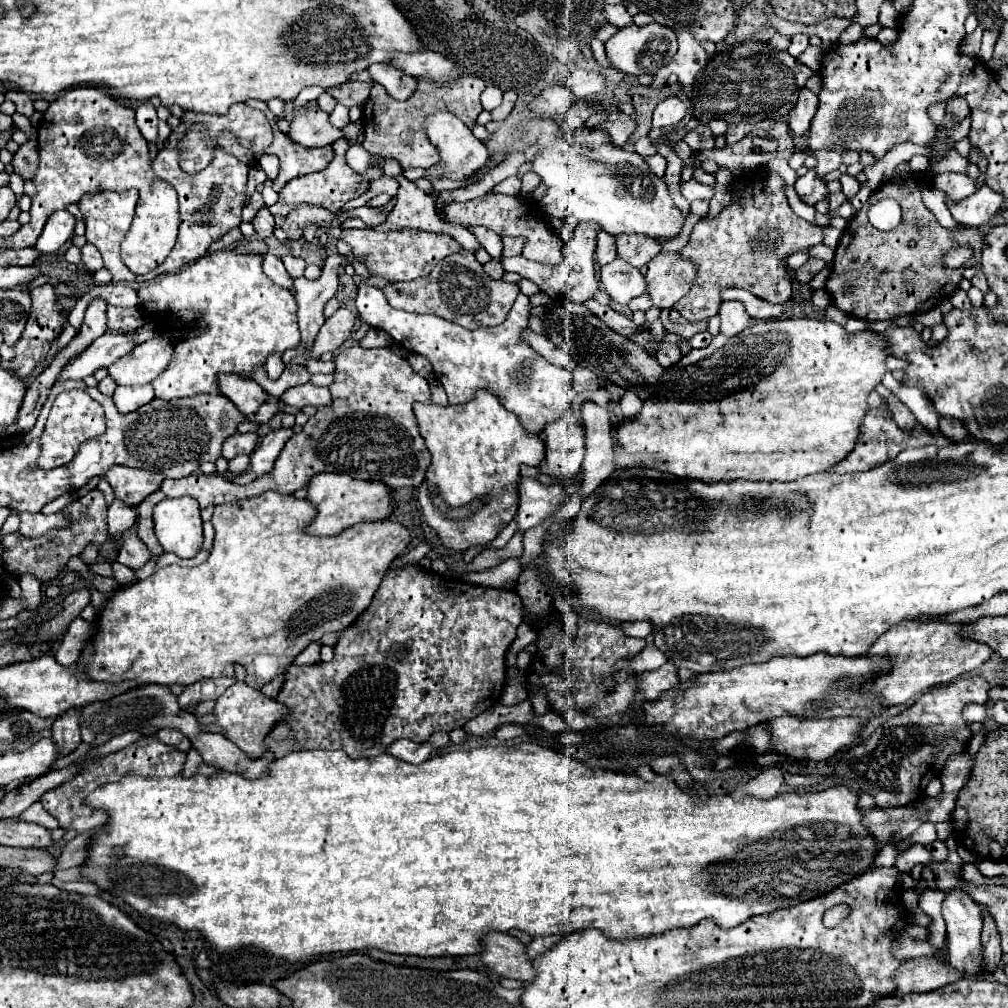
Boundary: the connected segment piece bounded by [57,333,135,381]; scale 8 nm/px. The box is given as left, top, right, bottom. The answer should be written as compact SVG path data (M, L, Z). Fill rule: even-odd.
M105 333L99 339L95 339L85 351L81 351L77 357L69 359L69 363L61 369L57 381L81 381L89 375L93 375L101 367L109 367L117 357L127 355L133 349L133 339L117 333Z

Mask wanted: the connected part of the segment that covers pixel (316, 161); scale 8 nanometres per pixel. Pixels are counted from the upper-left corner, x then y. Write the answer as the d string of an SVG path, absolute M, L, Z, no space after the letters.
M273 127L275 139L271 147L265 153L275 153L279 157L280 170L277 178L273 182L273 189L279 193L281 189L291 179L307 173L317 173L323 171L325 165L331 161L331 147L319 147L319 149L309 149L301 147L297 143L291 143L285 133Z

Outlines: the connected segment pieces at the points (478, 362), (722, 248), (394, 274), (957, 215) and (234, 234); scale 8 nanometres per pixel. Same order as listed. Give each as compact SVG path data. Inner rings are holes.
M361 287L357 291L359 317L371 327L389 333L407 351L423 355L433 365L433 371L443 383L451 405L471 401L477 387L497 389L503 395L499 397L501 405L513 411L527 431L541 433L549 421L567 413L575 391L571 387L571 373L567 369L551 365L529 349L529 345L519 341L519 331L527 327L529 309L529 297L519 293L501 325L471 331L437 315L415 315L393 309L385 299L383 289Z
M759 167L759 169L753 169L745 175L741 175L741 179L737 179L733 185L739 187L733 191L733 203L729 207L725 207L717 217L699 221L693 227L691 239L683 249L683 253L687 257L695 259L699 265L699 275L697 275L691 291L681 301L677 301L677 311L689 323L709 321L713 315L717 315L719 291L725 287L745 289L745 291L753 293L755 297L765 299L767 303L787 303L791 299L791 275L789 275L789 267L787 267L787 257L797 251L803 251L803 249L823 243L825 227L807 223L805 219L801 219L793 213L785 193L783 193L785 183L779 175L767 171L765 167Z
M372 228L344 229L341 239L351 247L359 259L365 259L365 267L373 277L383 277L387 281L411 281L429 275L439 259L453 255L461 249L461 245L449 235L437 235L413 228L388 233Z
M983 185L971 197L967 197L959 203L949 203L947 207L957 223L963 223L965 227L983 229L999 213L1001 203L1003 203L1003 197L995 191L991 191L987 185Z
M233 229L233 231L229 231L227 235L223 235L221 241L215 241L215 243L209 247L209 251L217 251L217 249L225 249L225 247L233 247L237 241L243 241L243 235L241 235L239 229Z

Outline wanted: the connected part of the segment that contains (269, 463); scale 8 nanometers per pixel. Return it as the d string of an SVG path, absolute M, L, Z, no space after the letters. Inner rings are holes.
M271 429L255 447L251 455L251 471L261 477L269 471L273 471L275 459L279 457L285 441L293 435L293 429Z

